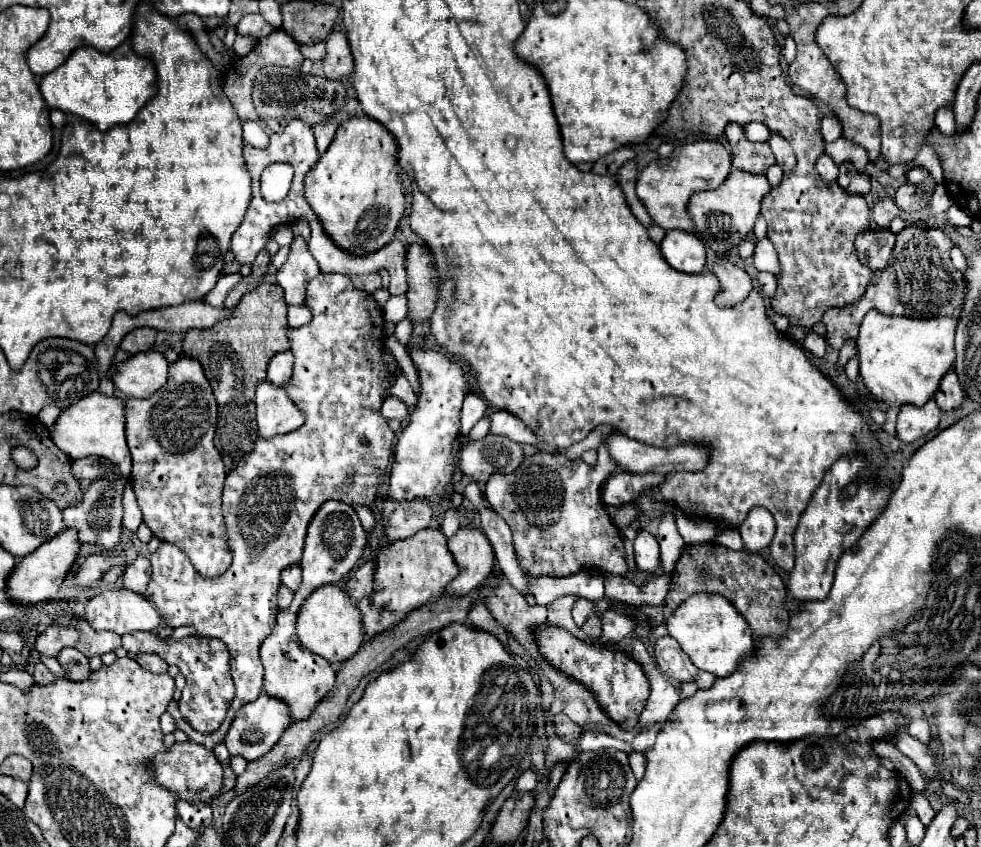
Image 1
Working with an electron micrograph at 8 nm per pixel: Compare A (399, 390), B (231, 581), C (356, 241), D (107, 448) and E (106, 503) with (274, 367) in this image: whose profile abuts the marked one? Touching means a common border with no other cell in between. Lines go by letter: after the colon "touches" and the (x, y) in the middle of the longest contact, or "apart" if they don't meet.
A: apart
B: touches (292, 367)
C: apart
D: apart
E: apart

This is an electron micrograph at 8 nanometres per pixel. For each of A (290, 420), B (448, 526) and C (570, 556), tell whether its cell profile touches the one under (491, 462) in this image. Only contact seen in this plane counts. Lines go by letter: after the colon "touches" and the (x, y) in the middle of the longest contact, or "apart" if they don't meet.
A: apart
B: apart
C: touches (505, 473)

